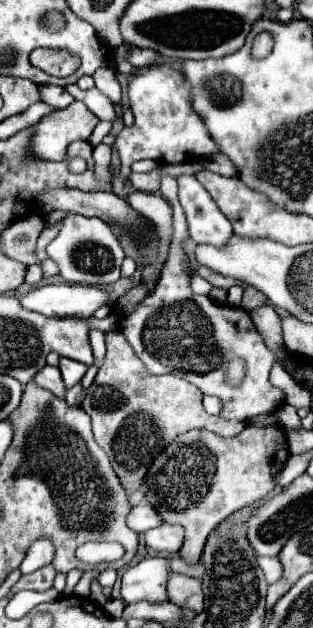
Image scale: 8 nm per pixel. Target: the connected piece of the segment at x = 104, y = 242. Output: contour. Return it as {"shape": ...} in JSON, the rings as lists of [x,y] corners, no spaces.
{"shape":[[[70,213],[64,219],[58,237],[48,245],[48,255],[60,267],[60,277],[64,277],[70,283],[86,285],[110,285],[118,281],[120,265],[126,257],[110,225],[96,217],[84,217],[78,213]]]}

